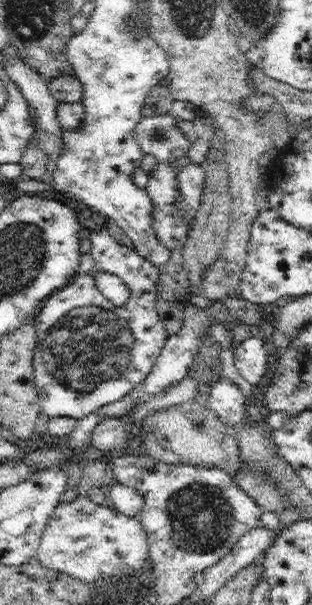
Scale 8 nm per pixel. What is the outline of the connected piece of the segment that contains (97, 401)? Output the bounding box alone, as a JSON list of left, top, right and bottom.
[33,228,169,421]

